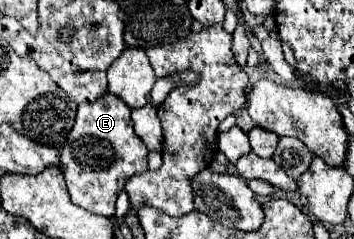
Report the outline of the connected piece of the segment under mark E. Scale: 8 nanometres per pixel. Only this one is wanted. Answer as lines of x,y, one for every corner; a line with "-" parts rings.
104,94
92,104
80,104
76,124
68,134
60,156
72,202
94,214
110,218
114,214
118,192
124,188
126,180
148,170
146,156
148,148
134,132
130,106
126,106
120,98

